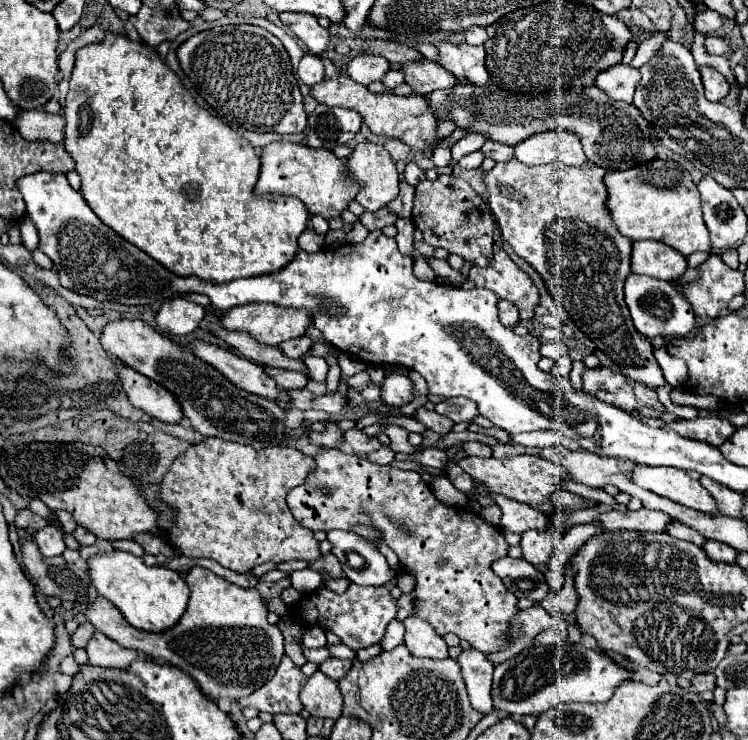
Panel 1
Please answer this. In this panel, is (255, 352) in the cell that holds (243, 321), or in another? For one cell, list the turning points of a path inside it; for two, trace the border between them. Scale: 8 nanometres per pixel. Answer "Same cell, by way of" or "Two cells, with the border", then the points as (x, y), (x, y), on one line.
Two cells, with the border (217, 321), (227, 331), (249, 334), (261, 345), (279, 346)

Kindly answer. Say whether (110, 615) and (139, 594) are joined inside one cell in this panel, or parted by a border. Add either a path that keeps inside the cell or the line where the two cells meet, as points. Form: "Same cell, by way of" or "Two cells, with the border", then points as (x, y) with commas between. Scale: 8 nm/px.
Two cells, with the border (99, 597), (108, 599), (113, 603), (133, 627), (143, 631), (161, 632), (173, 628), (186, 611), (190, 599), (190, 589), (184, 575)

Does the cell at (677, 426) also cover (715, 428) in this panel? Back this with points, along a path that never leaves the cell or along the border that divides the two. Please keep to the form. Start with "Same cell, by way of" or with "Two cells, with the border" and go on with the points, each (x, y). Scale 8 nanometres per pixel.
Same cell, by way of (696, 426)

